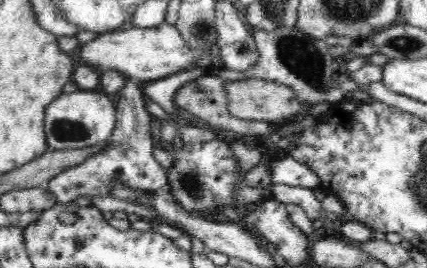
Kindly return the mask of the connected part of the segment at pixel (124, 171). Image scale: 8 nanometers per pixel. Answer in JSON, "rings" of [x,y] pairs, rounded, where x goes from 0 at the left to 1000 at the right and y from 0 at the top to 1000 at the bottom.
{"rings":[[[286,272],[286,284],[297,317],[290,336],[276,340],[281,369],[272,392],[272,459],[255,537],[239,563],[204,586],[192,608],[129,653],[103,690],[141,757],[208,757],[215,735],[258,735],[258,713],[267,690],[276,690],[276,675],[283,690],[330,720],[361,720],[370,705],[389,701],[389,631],[358,582],[368,537],[368,511],[358,496],[365,448],[337,388],[328,299],[293,272]]]}

